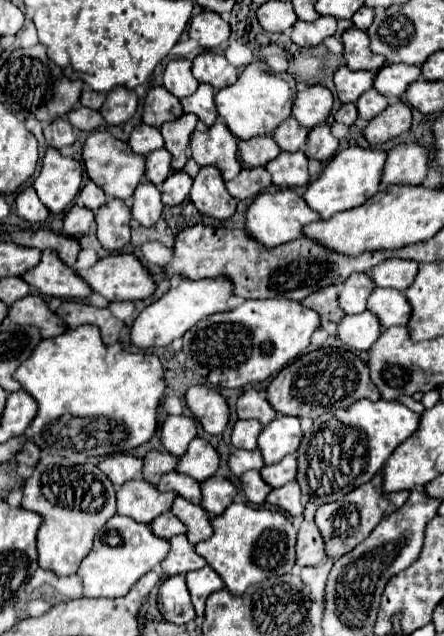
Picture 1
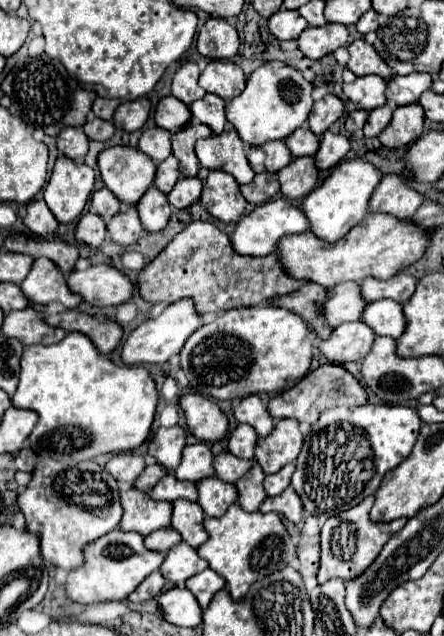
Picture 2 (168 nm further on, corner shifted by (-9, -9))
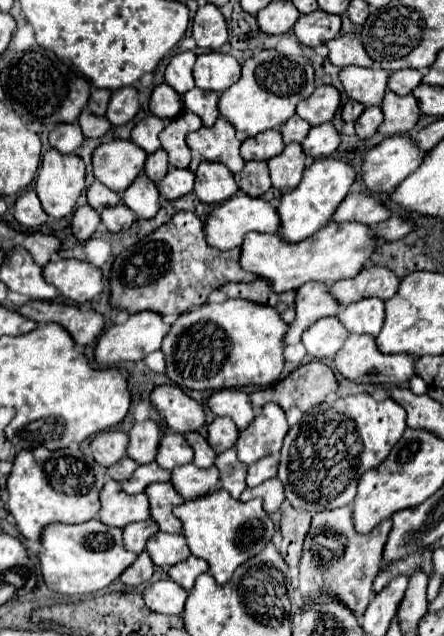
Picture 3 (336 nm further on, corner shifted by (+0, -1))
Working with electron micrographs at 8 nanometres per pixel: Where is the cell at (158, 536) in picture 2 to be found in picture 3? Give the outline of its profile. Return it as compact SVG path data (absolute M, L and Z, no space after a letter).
M152 519L148 521L140 521L140 523L130 523L124 527L124 547L128 551L134 553L142 553L146 549L146 541L158 533L160 527L156 527L156 523L152 523Z

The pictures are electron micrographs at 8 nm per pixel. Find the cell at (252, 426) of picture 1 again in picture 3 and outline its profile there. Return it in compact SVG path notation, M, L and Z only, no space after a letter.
M216 417L210 425L208 425L208 443L218 451L226 451L232 449L236 445L240 431L238 427L232 423L232 419L228 417Z

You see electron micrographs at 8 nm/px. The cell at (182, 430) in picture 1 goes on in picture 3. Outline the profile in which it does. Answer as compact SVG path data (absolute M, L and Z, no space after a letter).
M148 419L148 421L136 423L128 433L128 437L130 437L128 457L132 457L138 463L156 461L156 451L162 439L162 427L156 421Z

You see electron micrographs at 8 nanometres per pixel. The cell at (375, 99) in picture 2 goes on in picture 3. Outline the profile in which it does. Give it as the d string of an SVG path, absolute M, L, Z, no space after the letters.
M344 67L340 71L340 81L350 99L364 105L380 105L386 93L388 73L384 69L366 67Z

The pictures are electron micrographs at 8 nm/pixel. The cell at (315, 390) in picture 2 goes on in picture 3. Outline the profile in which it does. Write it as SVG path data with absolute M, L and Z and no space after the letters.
M312 361L306 365L300 365L296 371L292 371L286 379L278 381L276 385L254 391L250 395L250 401L254 409L260 409L266 403L274 401L284 411L288 411L290 407L308 411L318 403L322 403L326 395L336 391L338 391L336 373L326 363Z

